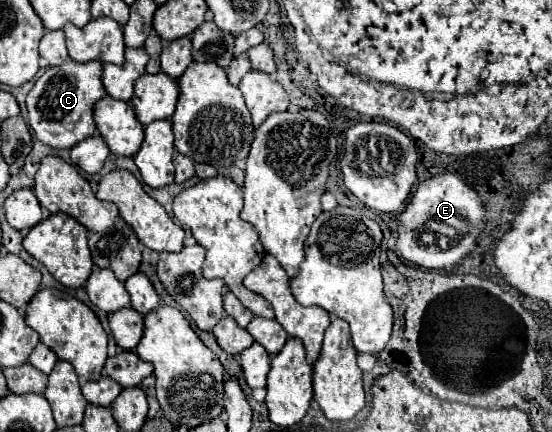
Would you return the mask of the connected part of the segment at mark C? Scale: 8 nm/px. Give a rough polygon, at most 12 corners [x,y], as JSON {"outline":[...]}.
{"outline":[[98,61],[44,71],[26,97],[40,143],[72,149],[96,135],[106,95]]}

